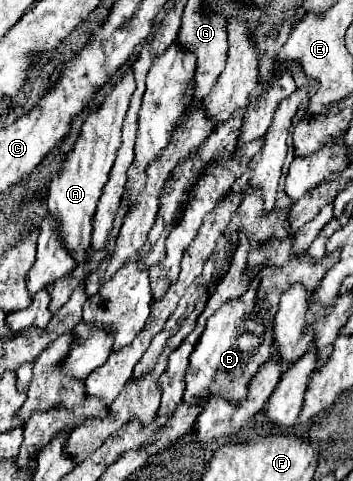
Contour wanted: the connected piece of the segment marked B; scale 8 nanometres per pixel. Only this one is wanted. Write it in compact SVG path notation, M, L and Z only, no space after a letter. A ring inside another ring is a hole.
M253 281L239 299L223 303L215 315L207 319L205 331L191 353L191 365L185 375L187 387L183 399L187 403L209 399L211 395L221 395L231 403L239 403L243 397L247 397L249 381L271 355L275 313L281 297L279 289L269 289L263 297L259 297L257 285L259 281Z

